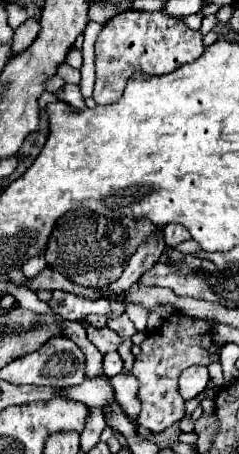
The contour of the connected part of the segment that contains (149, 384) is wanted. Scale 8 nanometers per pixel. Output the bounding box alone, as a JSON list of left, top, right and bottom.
[133,314,219,432]

